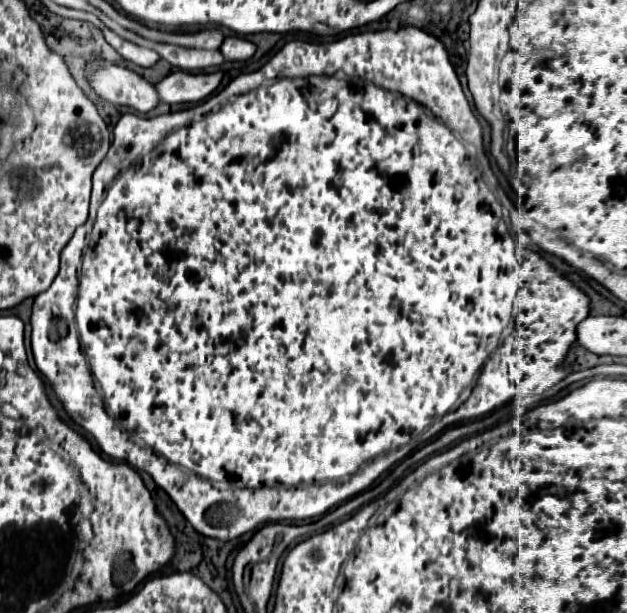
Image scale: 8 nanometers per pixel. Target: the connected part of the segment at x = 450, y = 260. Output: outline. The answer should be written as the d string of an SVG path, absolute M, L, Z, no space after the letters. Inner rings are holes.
M405 26L405 28L399 28L399 30L379 30L379 32L361 32L361 34L349 34L349 36L345 36L345 38L341 38L341 39L340 39L340 40L337 40L337 41L332 41L332 42L327 42L327 44L324 44L324 43L319 43L319 44L317 44L317 43L315 43L315 42L307 42L307 41L303 41L303 40L298 40L298 39L294 39L294 40L291 40L291 41L289 41L289 42L287 42L287 44L285 44L285 46L283 46L283 48L281 48L281 50L279 50L279 52L277 52L277 54L275 54L275 56L273 56L273 58L272 58L272 59L271 59L271 60L270 60L270 61L269 61L269 62L268 62L268 63L266 63L266 64L265 64L265 65L264 65L264 66L263 66L263 67L262 67L262 68L260 68L260 69L259 69L259 70L258 70L258 71L254 71L254 72L251 72L251 73L244 73L244 74L241 74L241 75L239 75L239 76L238 76L238 77L236 77L236 78L235 78L235 79L233 79L233 80L232 80L232 81L231 81L231 82L230 82L230 83L229 83L229 84L228 84L228 85L227 85L227 86L226 86L226 87L225 87L225 88L224 88L224 89L223 89L223 90L222 90L222 91L221 91L221 92L219 92L219 94L215 94L215 96L213 96L213 98L209 98L209 100L207 100L207 102L205 102L205 104L199 104L199 106L195 106L195 108L189 108L189 110L179 110L179 112L171 112L171 113L168 113L168 114L163 114L163 115L160 115L160 116L155 116L155 118L141 118L141 116L137 116L137 114L123 114L123 116L121 116L121 118L119 118L119 122L117 122L117 126L115 126L115 130L113 130L113 142L111 142L111 148L109 148L109 152L107 152L107 156L105 156L105 160L103 160L103 162L101 162L101 164L99 164L99 166L97 166L97 170L95 170L95 174L93 174L93 194L91 194L91 208L89 208L89 220L87 220L87 222L85 222L85 224L83 224L83 226L81 226L81 228L77 228L77 232L75 232L75 238L73 238L73 240L71 240L71 244L69 244L69 246L65 246L65 248L64 248L64 249L63 249L63 250L62 250L62 252L61 252L61 256L60 256L60 263L61 263L61 270L59 270L59 273L58 273L58 274L57 274L57 278L55 278L55 280L53 280L53 284L51 284L51 288L47 288L47 290L45 290L45 292L41 292L41 294L39 294L39 296L37 296L37 298L35 298L35 302L33 302L33 306L32 306L32 312L31 312L31 317L30 317L30 324L31 324L31 327L32 327L32 332L31 332L31 348L32 348L32 353L33 353L33 356L35 356L35 364L37 364L37 370L39 370L39 372L41 372L41 374L43 374L43 376L45 376L45 378L47 378L47 380L49 380L49 382L53 382L53 390L55 390L55 394L57 394L57 398L59 398L59 400L61 400L61 402L63 402L63 408L65 408L65 410L67 410L67 414L69 414L69 416L71 416L71 418L73 418L73 420L75 420L75 422L77 422L77 424L79 424L79 426L83 426L83 428L85 428L85 430L87 430L87 432L89 432L89 434L93 434L93 436L95 436L95 440L97 440L97 444L99 444L99 446L101 446L101 450L103 450L103 452L105 452L105 454L107 454L107 456L111 456L111 458L115 458L115 460L119 460L119 462L125 462L125 464L129 464L129 466L133 466L133 468L137 468L137 470L143 470L143 472L147 472L147 474L151 474L151 478L153 478L153 480L155 480L155 482L157 482L157 484L159 484L159 486L161 486L161 488L163 488L163 490L165 490L165 492L167 492L167 494L169 494L169 496L171 496L171 500L173 500L173 502L175 502L175 504L177 504L177 508L179 508L179 510L181 510L181 512L183 512L183 516L185 516L185 518L187 518L187 520L189 520L189 522L191 522L191 526L193 526L193 528L195 528L195 530L197 530L197 532L199 532L199 534L203 534L203 536L209 536L209 538L217 538L217 540L233 540L233 538L237 538L237 536L241 536L241 534L245 534L245 532L249 532L249 530L255 530L255 528L261 528L261 526L263 526L263 524L267 524L267 522L277 522L277 520L307 520L307 518L319 518L319 516L323 516L323 514L325 514L325 512L329 512L329 510L331 510L331 508L335 508L335 506L339 506L339 504L341 504L341 502L345 502L345 500L347 500L347 498L351 498L351 496L355 496L355 494L359 494L359 492L363 492L363 490L365 490L365 488L369 488L369 486L371 486L371 484L373 484L373 482L375 482L375 480L377 480L377 478L379 478L379 476L381 476L381 474L383 474L383 472L385 472L385 470L387 470L387 468L391 468L391 466L393 466L393 464L395 464L395 462L399 462L399 460L401 460L401 458L403 458L403 456L405 456L405 454L409 454L409 450L413 450L413 448L417 448L417 446L419 446L419 444L423 444L423 442L427 442L427 440L429 440L429 438L433 438L433 436L435 436L435 434L439 434L439 432L441 432L441 430L443 430L443 428L447 428L447 426L451 426L451 424L457 424L457 422L465 422L465 420L475 420L475 418L481 418L481 416L485 416L485 414L487 414L487 412L491 412L491 410L493 410L493 408L497 408L497 406L501 406L501 404L503 404L503 402L505 402L505 380L507 380L507 382L509 382L509 394L511 394L511 396L527 396L527 394L533 394L533 390L535 390L535 388L537 388L537 386L539 386L539 382L541 382L541 380L543 380L543 378L545 378L545 376L547 376L547 372L549 372L549 370L551 370L551 368L557 368L557 366L559 366L559 364L561 364L561 360L563 360L563 358L565 358L565 354L567 354L567 352L569 352L569 348L571 348L571 344L573 344L573 342L575 342L575 338L577 338L577 336L575 336L575 328L577 328L577 324L579 324L579 322L581 322L581 320L585 320L585 318L587 318L587 316L589 316L589 298L587 298L587 296L585 296L585 294L583 294L583 292L581 292L581 290L579 290L579 288L575 288L575 286L573 286L573 284L571 284L571 282L569 282L569 280L565 280L565 278L563 278L563 276L561 276L561 274L559 274L559 272L555 272L555 268L553 268L553 266L551 266L551 264L549 264L549 270L523 270L523 274L519 274L519 276L521 276L521 280L519 280L519 278L517 278L517 258L513 258L513 246L515 246L515 240L513 240L513 238L511 238L511 234L509 234L509 230L507 230L507 224L505 224L505 222L503 222L503 218L501 218L501 204L499 204L499 202L497 202L497 198L495 198L495 196L493 196L493 192L491 192L491 190L489 190L489 188L487 188L487 184L485 184L485 182L483 182L483 178L481 178L481 170L479 170L479 168L477 168L477 166L473 166L473 160L471 160L471 158L469 158L469 154L467 154L467 150L465 150L465 142L469 142L469 144L473 144L473 136L477 136L477 146L475 146L475 148L477 148L477 150L479 150L479 148L483 148L483 140L481 140L481 126L479 126L479 122L477 122L477 118L475 118L475 116L473 116L473 112L471 112L471 106L469 106L469 102L467 102L467 98L465 98L465 94L463 94L463 90L461 90L461 84L459 84L459 78L457 78L457 74L455 74L455 70L453 70L453 66L451 66L451 60L449 60L449 52L447 52L447 50L445 50L445 46L443 46L443 44L441 44L441 42L439 42L439 40L437 40L437 38L433 38L433 36L431 36L431 34L427 34L427 32L423 32L423 30L419 30L419 28L415 28L415 26ZM337 70L343 70L343 72L345 72L345 74L347 74L347 80L337 80L337 78L335 78L335 76L333 76L333 74L335 74L335 72L337 72ZM75 260L81 260L81 270L77 270L77 264L75 264ZM519 282L521 282L521 286L525 286L525 292L527 292L527 294L525 294L525 300L523 300L523 310L521 310L521 312L519 312L519 316L517 316L517 326L515 326L515 330L513 330L513 334L511 334L511 336L509 336L509 338L505 338L505 342L503 342L503 344L501 344L501 346L499 346L499 344L497 344L497 340L499 340L499 334L501 334L501 330L503 330L503 328L505 328L505 326L507 326L507 324L509 324L509 320L511 320L511 318L509 318L509 310L511 310L511 308L513 308L513 294L517 294L517 286L519 286ZM461 335L463 335L463 338L465 338L465 335L467 335L467 338L469 338L469 340L467 340L467 342L465 342L465 340L463 340L463 342L457 342L457 338L461 338ZM475 378L477 378L477 382L475 382L475 386L473 386L473 392L471 392L471 396L469 396L469 398L467 398L467 400L465 400L465 402L463 402L463 406L459 406L459 408L457 408L457 410L451 410L451 408L453 408L453 404L455 404L455 400L457 400L457 398L459 398L459 394L461 394L461 390L463 390L463 388L465 388L465 386L469 386L469 384L471 384L471 382L473 382L473 380L475 380ZM96 382L99 382L99 384L101 384L101 390L103 390L103 396L99 396L99 395L100 395L100 393L99 393L99 392L98 392L98 391L97 391L97 390L96 390L96 388L95 388L95 384L94 384L94 383L96 383Z

